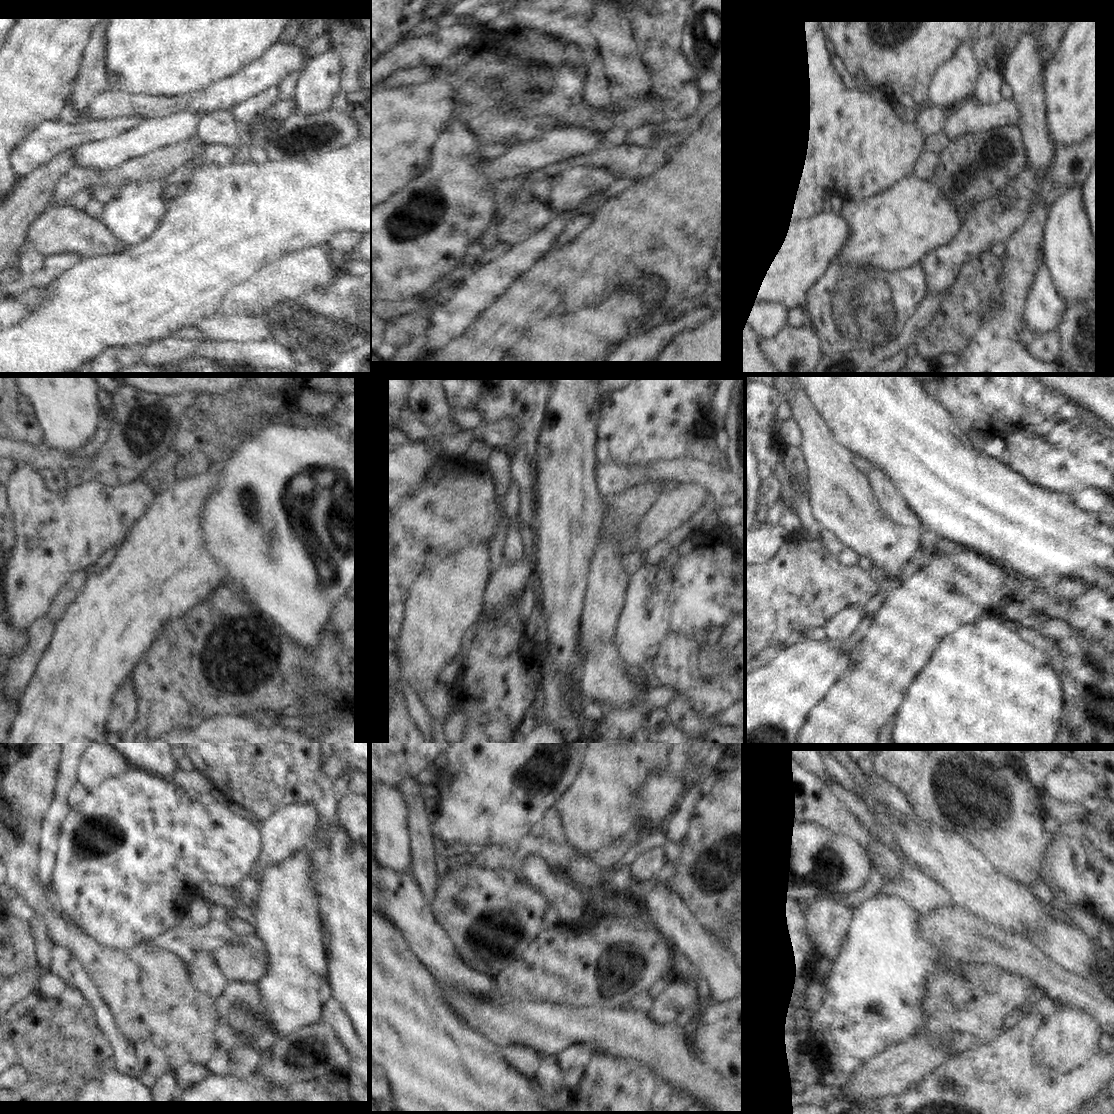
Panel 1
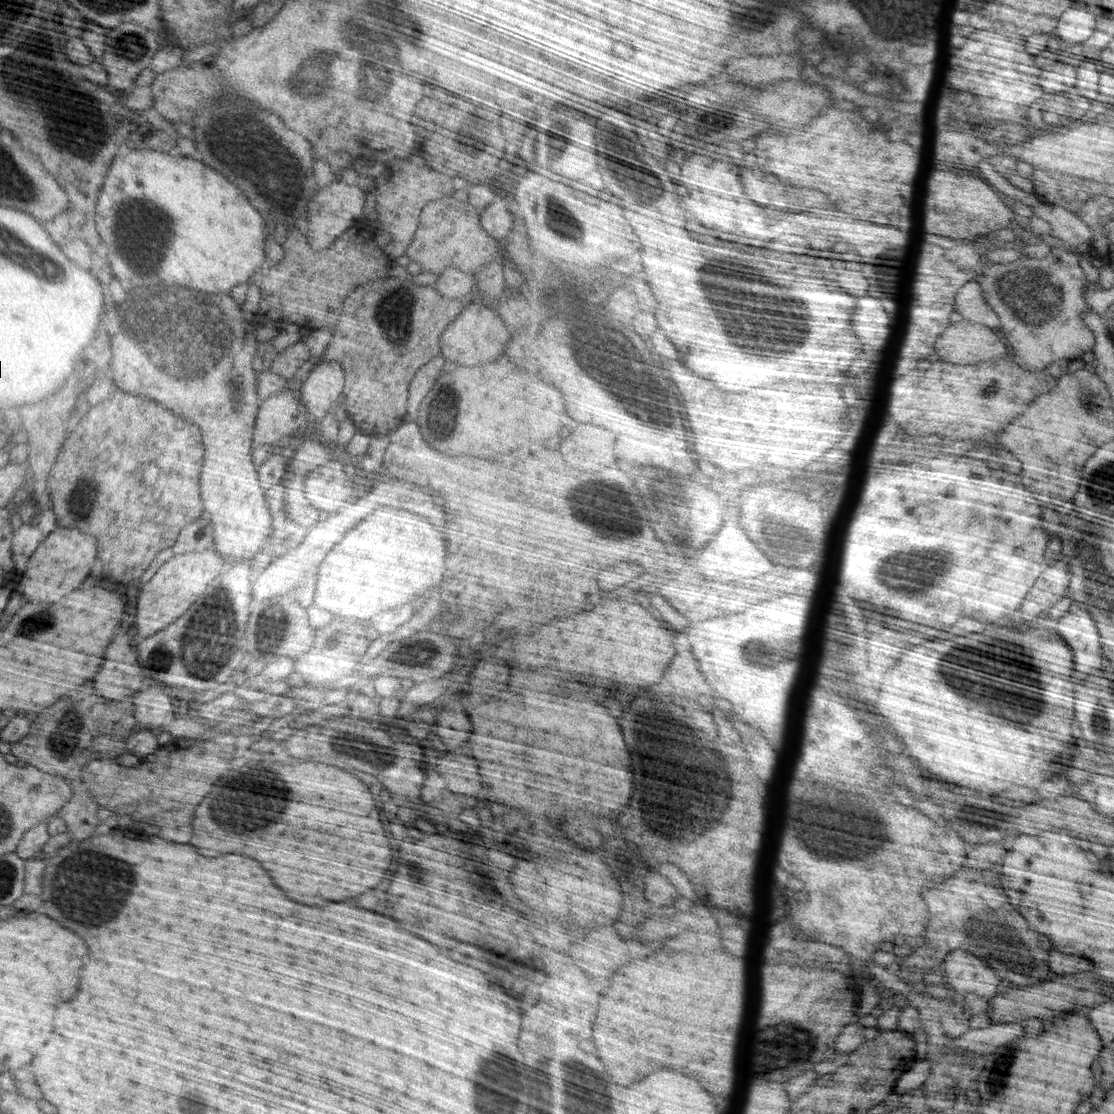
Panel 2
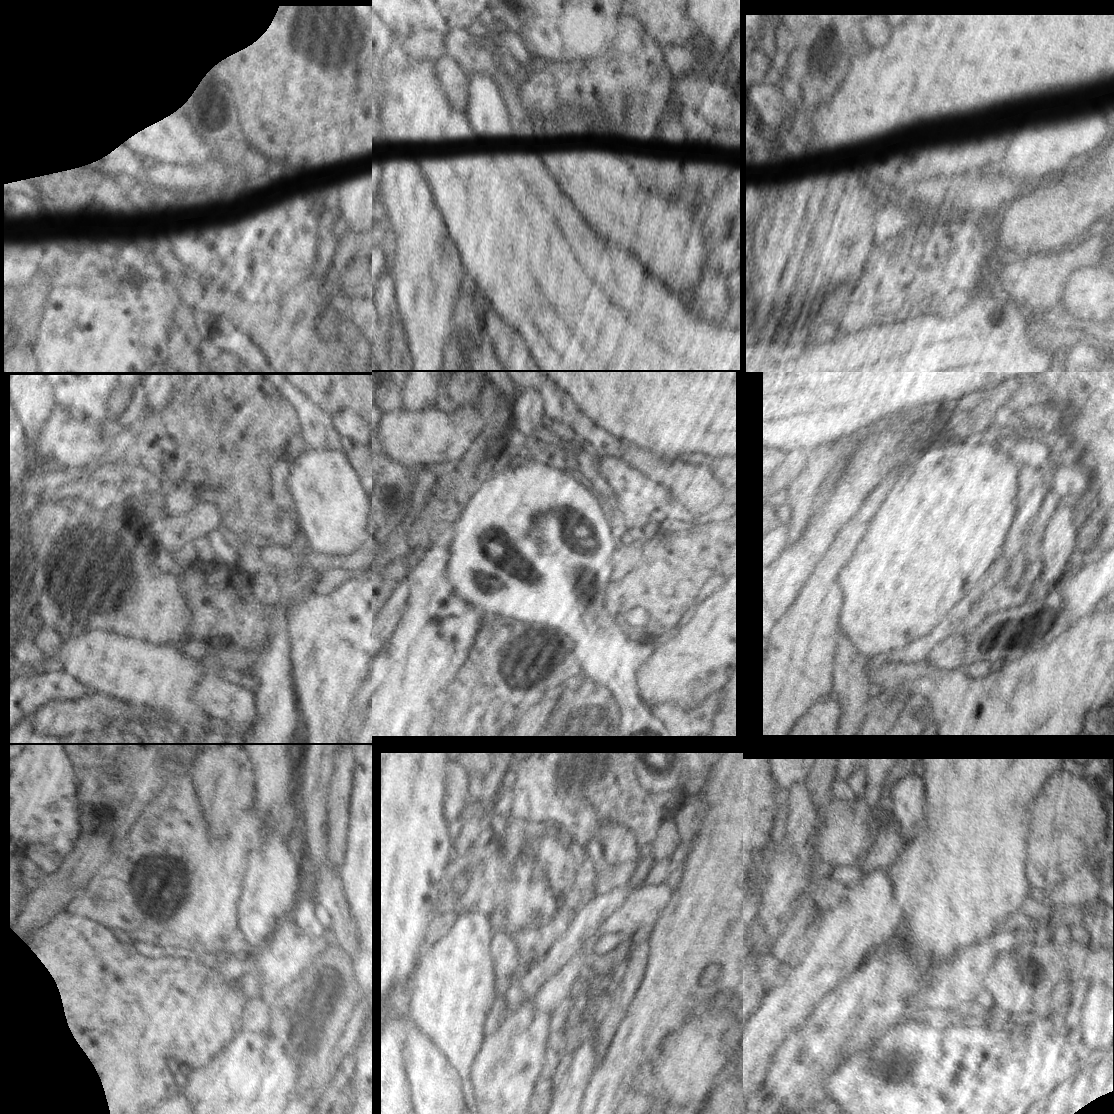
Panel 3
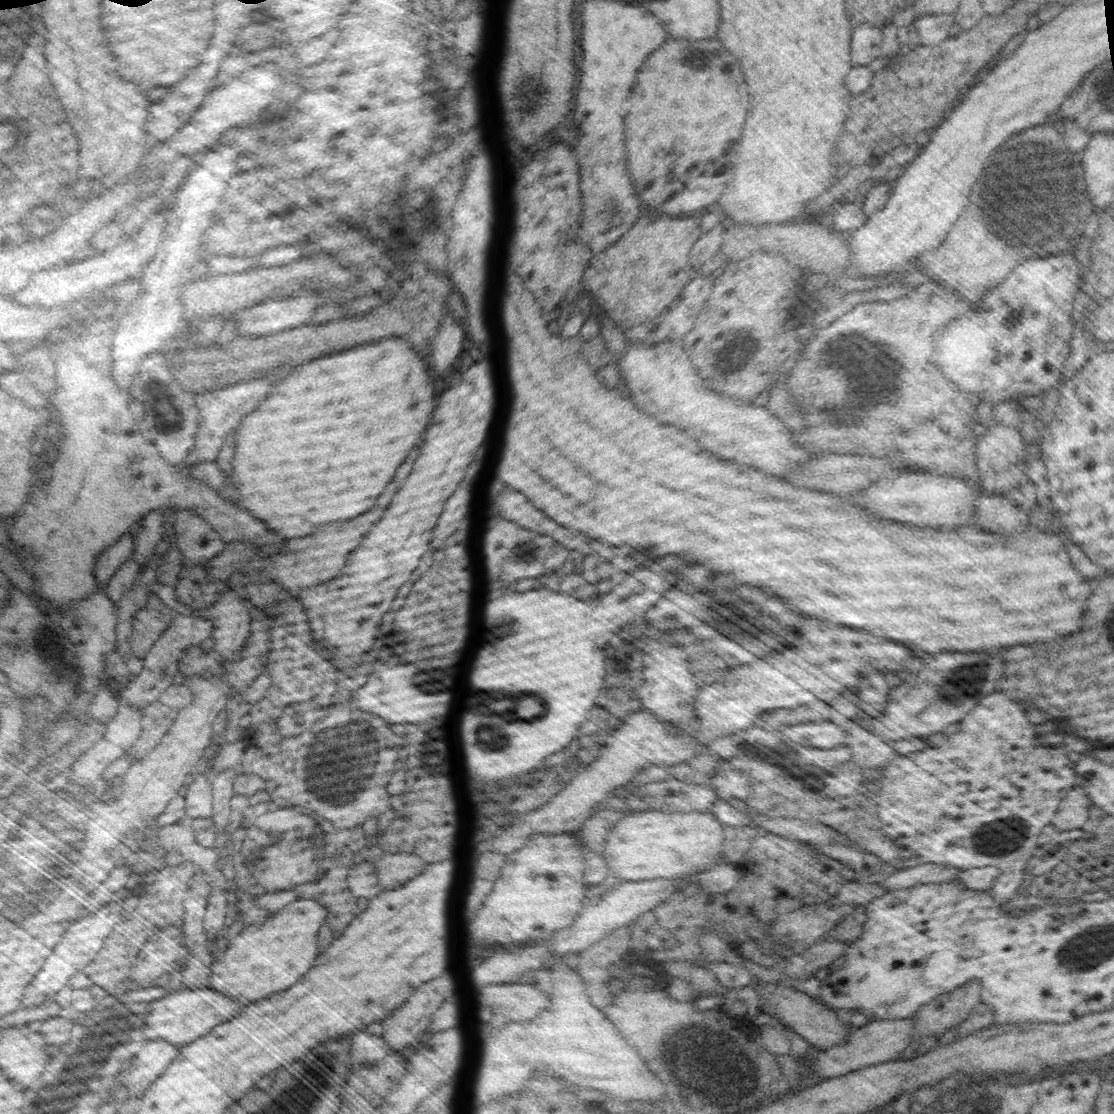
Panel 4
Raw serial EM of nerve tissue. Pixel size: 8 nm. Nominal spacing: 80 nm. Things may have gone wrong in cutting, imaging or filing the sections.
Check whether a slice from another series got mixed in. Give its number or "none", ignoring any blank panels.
2

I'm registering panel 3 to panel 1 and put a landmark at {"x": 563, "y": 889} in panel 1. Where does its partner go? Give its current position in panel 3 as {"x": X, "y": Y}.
{"x": 662, "y": 107}

